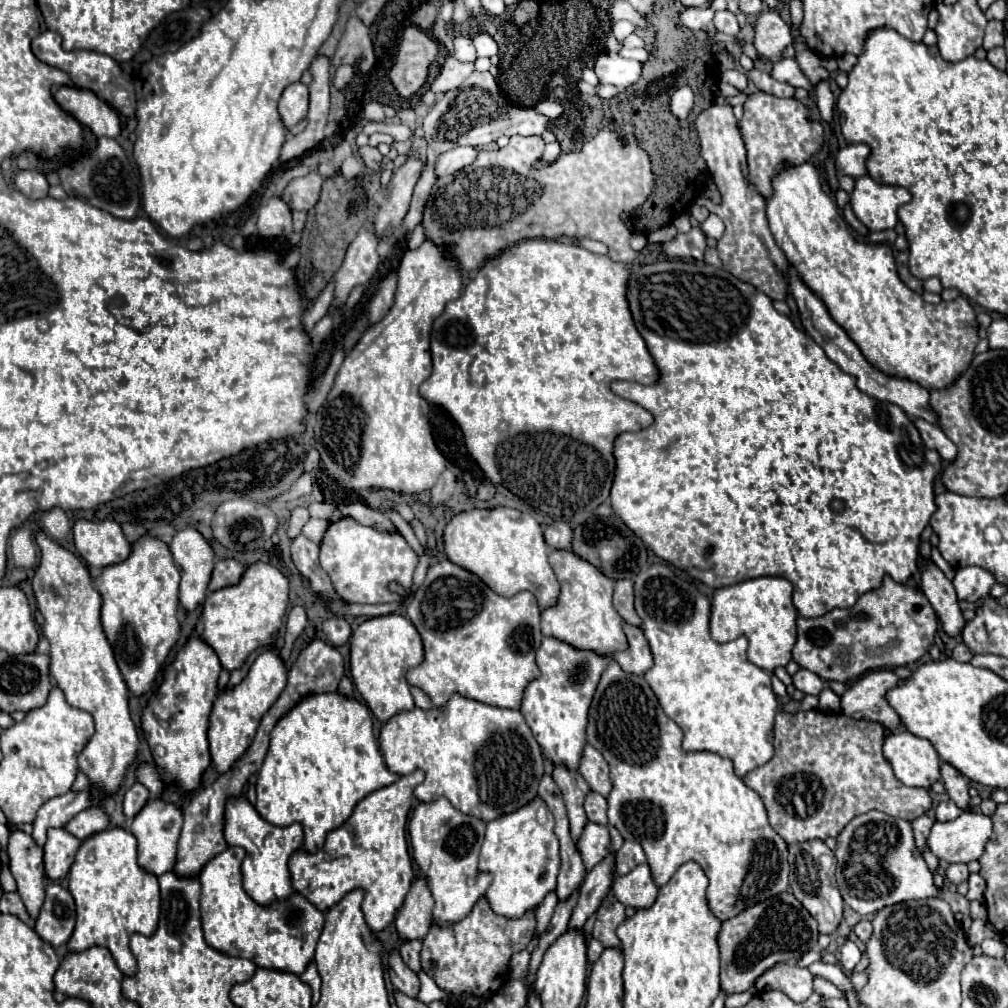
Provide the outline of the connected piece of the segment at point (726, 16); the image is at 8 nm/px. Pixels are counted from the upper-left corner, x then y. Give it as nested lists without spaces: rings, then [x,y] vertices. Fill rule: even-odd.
[[[723,10],[723,12],[715,12],[715,28],[723,34],[731,34],[731,36],[737,36],[739,34],[739,22],[737,18],[729,12],[729,10]]]

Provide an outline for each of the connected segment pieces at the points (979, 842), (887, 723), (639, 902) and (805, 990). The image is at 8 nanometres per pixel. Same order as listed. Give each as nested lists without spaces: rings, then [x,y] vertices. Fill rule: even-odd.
[[[963,812],[953,822],[935,822],[927,844],[929,850],[949,864],[971,862],[983,854],[991,836],[991,818],[977,812]]]
[[[875,670],[859,678],[841,696],[841,712],[853,718],[865,718],[871,722],[881,722],[887,730],[895,732],[903,722],[901,716],[889,706],[885,694],[903,684],[907,678],[897,676],[891,670]]]
[[[639,864],[627,876],[617,876],[613,894],[619,902],[633,908],[649,908],[657,898],[659,886],[653,880],[649,864]]]
[[[789,960],[785,964],[777,964],[771,970],[767,970],[763,976],[757,978],[755,988],[761,990],[781,990],[789,994],[795,1002],[803,1002],[809,998],[813,990],[813,974],[807,968],[801,968],[795,964],[795,960]]]

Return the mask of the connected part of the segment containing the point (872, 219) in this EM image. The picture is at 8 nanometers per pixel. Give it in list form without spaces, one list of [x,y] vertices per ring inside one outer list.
[[[871,176],[857,178],[851,192],[853,212],[869,230],[895,228],[897,210],[907,202],[911,202],[907,188],[879,184]]]

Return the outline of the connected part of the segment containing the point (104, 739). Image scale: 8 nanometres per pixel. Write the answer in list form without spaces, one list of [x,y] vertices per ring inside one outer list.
[[[37,532],[35,538],[41,548],[41,562],[39,562],[35,576],[33,576],[33,592],[35,592],[37,608],[45,618],[43,634],[47,636],[49,646],[51,646],[49,648],[49,656],[51,656],[49,672],[55,678],[55,684],[65,692],[65,698],[71,706],[93,714],[95,734],[79,756],[79,768],[89,776],[91,784],[101,786],[103,790],[107,790],[113,796],[117,792],[125,772],[127,772],[127,766],[135,760],[139,740],[137,740],[137,730],[135,730],[135,724],[131,722],[129,708],[127,708],[129,690],[127,690],[127,684],[117,668],[117,662],[113,658],[113,650],[111,650],[109,640],[105,638],[105,632],[101,626],[101,592],[93,586],[87,566],[73,552],[59,546],[45,532]]]

